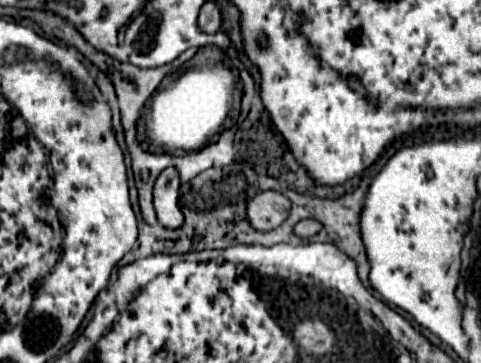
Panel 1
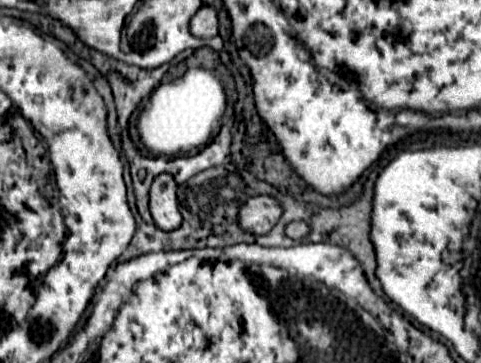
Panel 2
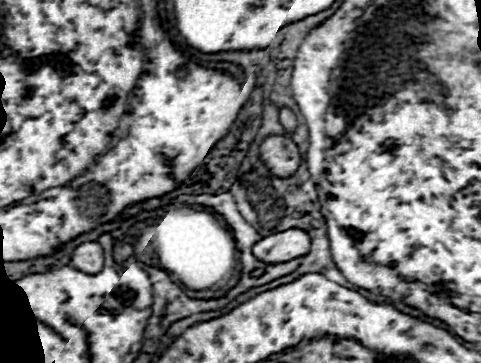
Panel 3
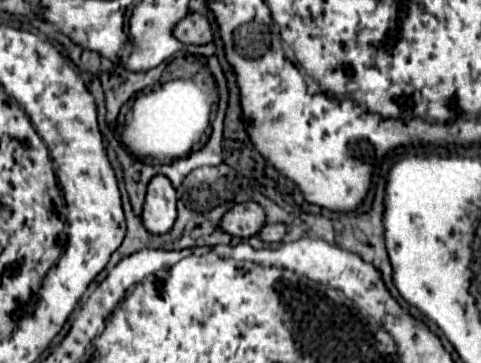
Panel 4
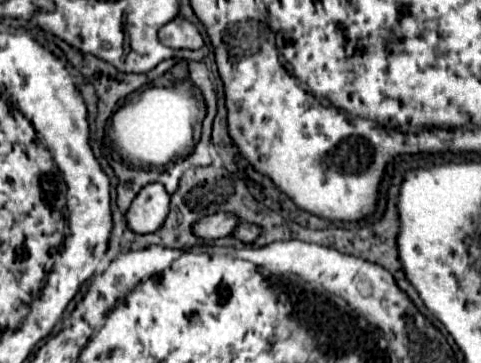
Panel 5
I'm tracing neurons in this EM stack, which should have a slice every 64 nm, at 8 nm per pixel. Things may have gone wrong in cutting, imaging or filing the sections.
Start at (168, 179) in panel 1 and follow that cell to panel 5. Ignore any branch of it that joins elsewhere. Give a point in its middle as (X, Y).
(151, 207)

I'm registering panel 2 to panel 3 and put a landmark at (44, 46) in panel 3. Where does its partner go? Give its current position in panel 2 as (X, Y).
(415, 18)

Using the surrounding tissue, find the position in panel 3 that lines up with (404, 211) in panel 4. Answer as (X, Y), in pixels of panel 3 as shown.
(236, 24)

